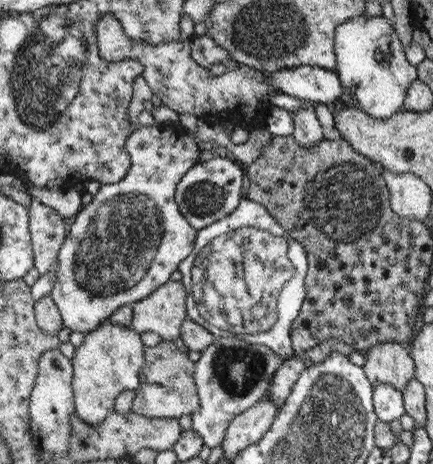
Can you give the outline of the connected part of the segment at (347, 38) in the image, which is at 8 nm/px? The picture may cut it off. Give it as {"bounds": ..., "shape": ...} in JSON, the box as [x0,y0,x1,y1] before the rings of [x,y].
{"bounds":[335,16,417,120],"shape":[[[367,16],[353,18],[335,28],[335,60],[337,76],[341,84],[353,92],[357,108],[371,118],[385,120],[399,112],[407,88],[417,80],[417,66],[411,66],[403,54],[403,46],[389,28],[385,18]]]}

